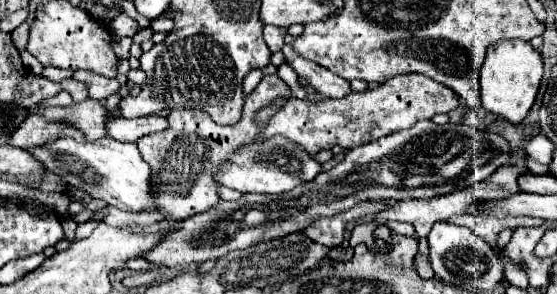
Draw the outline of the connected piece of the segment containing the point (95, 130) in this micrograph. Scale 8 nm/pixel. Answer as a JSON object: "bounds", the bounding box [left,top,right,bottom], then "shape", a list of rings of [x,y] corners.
{"bounds":[32,100,110,140],"shape":[[[86,100],[80,104],[70,104],[64,108],[52,108],[52,106],[44,106],[44,108],[32,108],[32,112],[42,110],[44,114],[50,114],[58,120],[72,120],[72,124],[76,124],[86,140],[98,140],[100,136],[106,136],[106,120],[110,116],[104,116],[104,106],[98,104],[98,100]]]}

